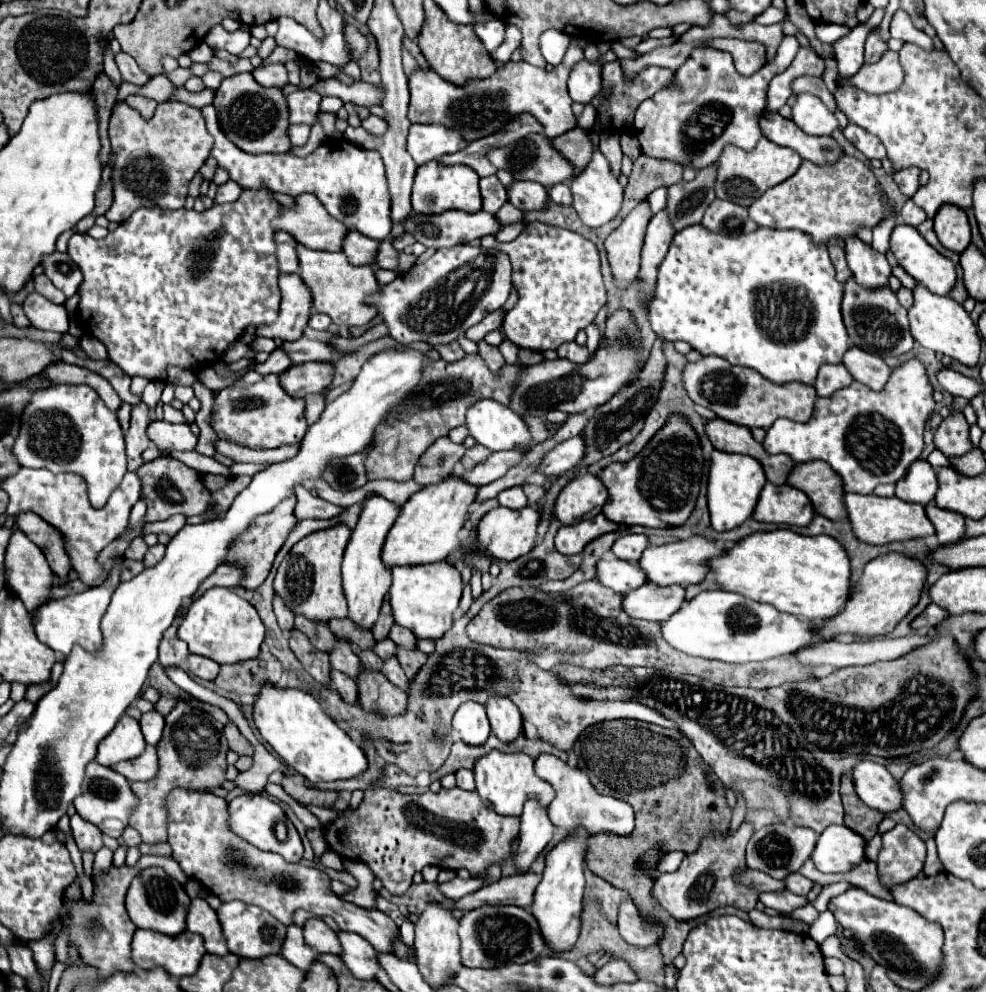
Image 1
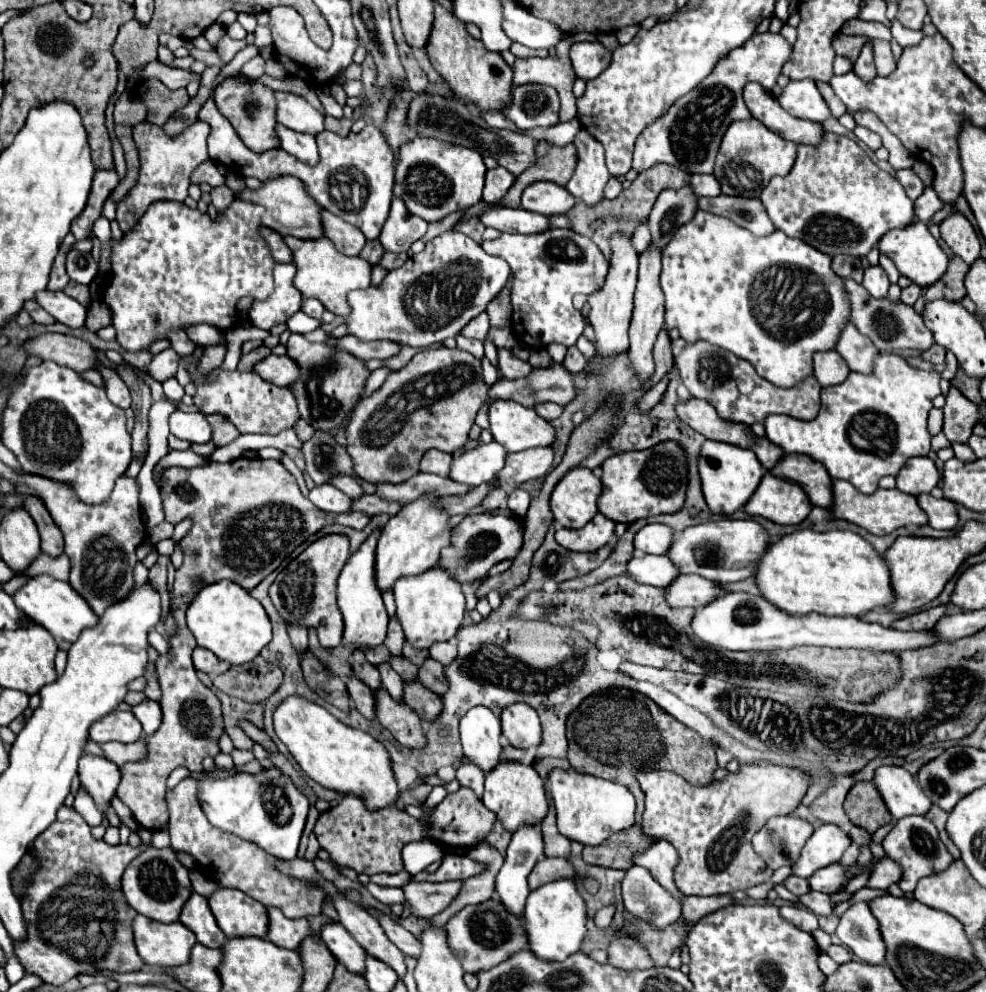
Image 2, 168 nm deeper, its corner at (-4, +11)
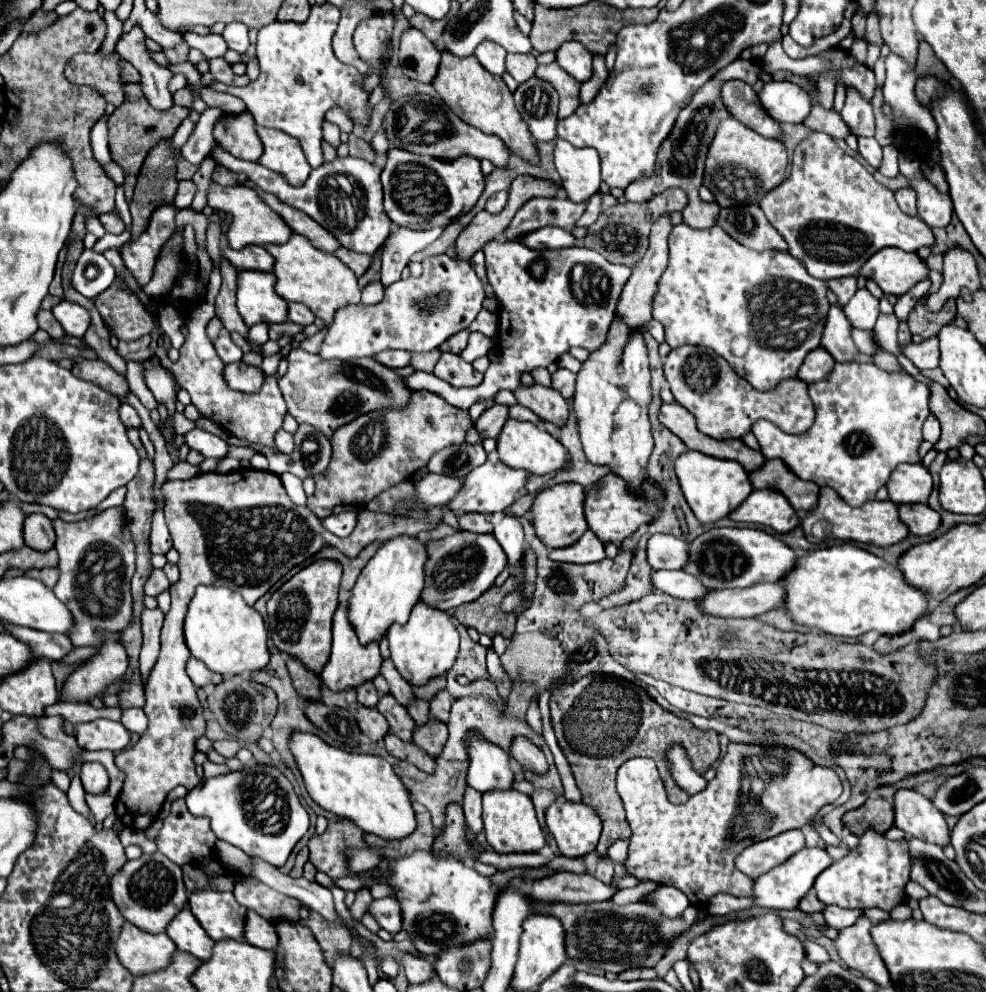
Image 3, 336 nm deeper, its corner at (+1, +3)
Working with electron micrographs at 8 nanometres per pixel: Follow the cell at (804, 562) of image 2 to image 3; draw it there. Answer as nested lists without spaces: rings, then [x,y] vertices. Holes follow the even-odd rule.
[[[849,543],[801,557],[781,585],[787,591],[785,609],[793,621],[839,637],[861,637],[869,631],[901,635],[931,611],[927,593],[911,587],[897,567]]]

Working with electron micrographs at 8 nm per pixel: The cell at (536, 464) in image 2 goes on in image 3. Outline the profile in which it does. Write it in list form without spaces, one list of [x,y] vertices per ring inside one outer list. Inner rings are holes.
[[[487,461],[481,467],[477,467],[471,473],[467,473],[459,493],[455,495],[455,499],[451,503],[447,503],[447,507],[451,509],[451,513],[455,517],[461,517],[463,513],[483,513],[483,515],[489,515],[489,513],[505,511],[519,497],[519,491],[527,483],[527,475],[529,475],[527,471],[511,469],[505,463],[501,463],[501,461],[497,461],[497,463]]]

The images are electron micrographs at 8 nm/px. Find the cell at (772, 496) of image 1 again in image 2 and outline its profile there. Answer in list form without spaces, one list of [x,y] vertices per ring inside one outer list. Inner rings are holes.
[[[766,473],[744,509],[752,517],[760,515],[780,525],[798,525],[808,517],[812,503],[796,483]]]

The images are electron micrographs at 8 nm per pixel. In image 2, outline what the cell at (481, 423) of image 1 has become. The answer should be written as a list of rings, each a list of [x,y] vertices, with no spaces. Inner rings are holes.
[[[494,399],[488,407],[490,433],[508,451],[524,451],[554,443],[554,427],[534,409],[514,401]]]

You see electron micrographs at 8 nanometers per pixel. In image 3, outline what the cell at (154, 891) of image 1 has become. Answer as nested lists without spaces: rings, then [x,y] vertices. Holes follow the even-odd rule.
[[[163,853],[141,855],[139,859],[127,861],[119,873],[111,879],[111,897],[121,915],[147,933],[165,933],[171,919],[187,907],[189,891],[183,885],[181,867],[167,861]]]

